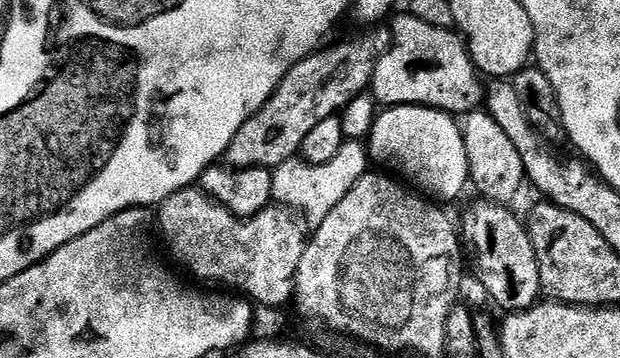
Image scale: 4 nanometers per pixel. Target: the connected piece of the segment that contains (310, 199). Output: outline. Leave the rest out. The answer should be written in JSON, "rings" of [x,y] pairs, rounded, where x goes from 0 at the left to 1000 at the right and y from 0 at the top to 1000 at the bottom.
{"rings":[[[556,391],[552,413],[545,413],[545,436],[539,436],[539,447],[531,447],[527,458],[500,458],[479,436],[445,466],[439,478],[439,561],[473,592],[482,592],[489,617],[508,637],[519,626],[519,615],[526,615],[526,603],[532,603],[539,581],[545,581],[545,567],[558,550],[558,536],[565,536],[565,525],[571,525],[577,500],[595,483],[595,475],[592,405],[587,397]]]}

